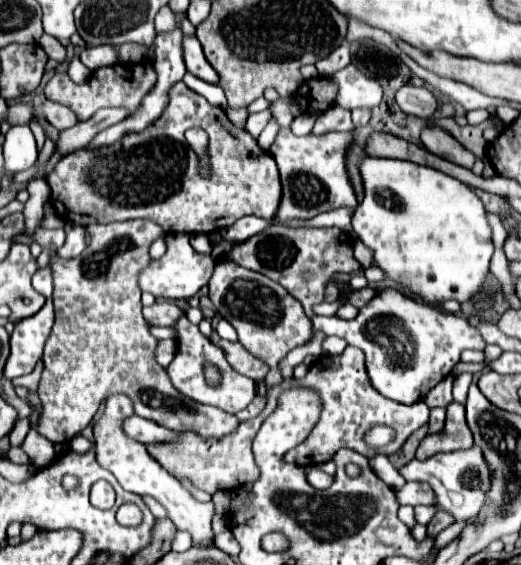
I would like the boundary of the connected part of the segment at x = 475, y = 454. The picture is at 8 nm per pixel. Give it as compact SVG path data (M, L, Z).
M473 446L469 450L435 454L433 458L425 460L425 462L419 462L415 458L407 466L401 468L401 474L403 474L405 480L419 478L419 480L427 482L437 496L437 504L443 510L451 512L455 516L455 520L467 520L467 518L479 514L479 510L481 510L481 506L485 504L485 498L487 498L489 482L493 478L493 472L489 470L489 464L485 462L485 458L481 458L481 448L479 446Z

